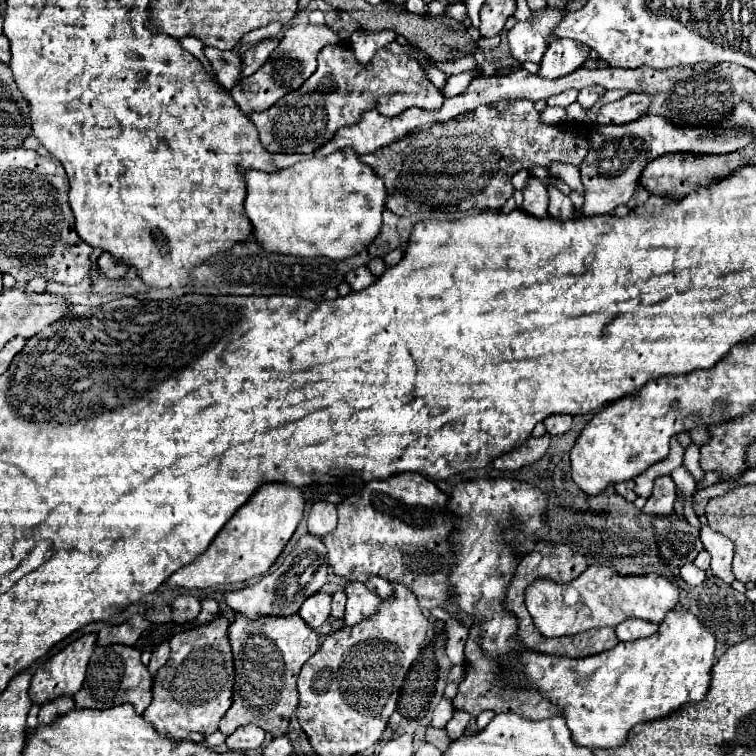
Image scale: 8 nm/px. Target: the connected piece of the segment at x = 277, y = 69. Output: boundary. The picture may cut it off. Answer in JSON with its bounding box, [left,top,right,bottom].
[230,24,342,114]

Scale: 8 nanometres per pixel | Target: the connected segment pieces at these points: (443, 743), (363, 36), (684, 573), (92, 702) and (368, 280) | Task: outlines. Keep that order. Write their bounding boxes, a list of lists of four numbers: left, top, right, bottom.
[[426,728,450,750],[350,32,396,66],[680,564,706,586],[74,644,152,714],[346,268,376,290]]

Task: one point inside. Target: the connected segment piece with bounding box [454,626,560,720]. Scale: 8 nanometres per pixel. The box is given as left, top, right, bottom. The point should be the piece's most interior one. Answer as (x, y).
(477, 693)

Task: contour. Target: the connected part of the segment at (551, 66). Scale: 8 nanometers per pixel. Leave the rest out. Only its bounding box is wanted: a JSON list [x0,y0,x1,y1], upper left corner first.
[538,38,590,78]

